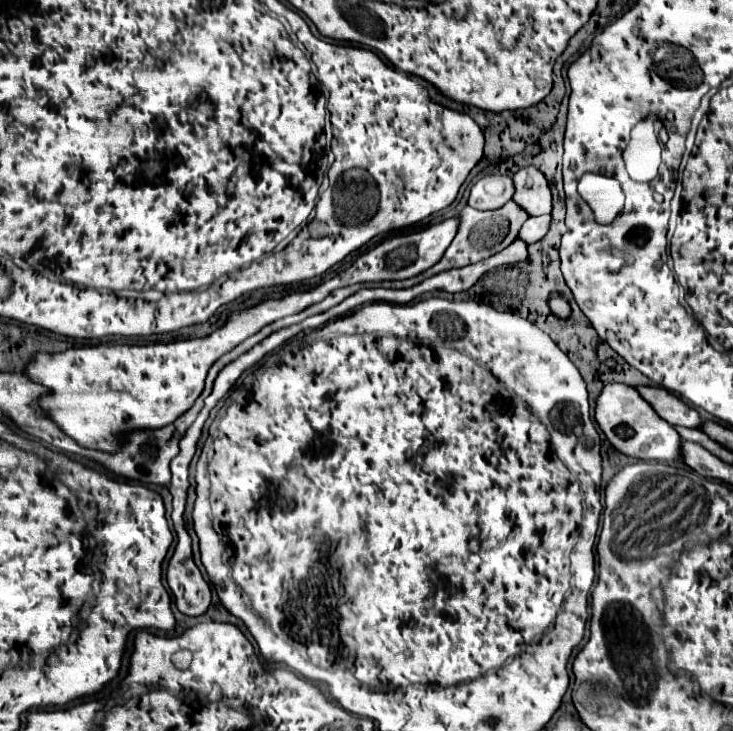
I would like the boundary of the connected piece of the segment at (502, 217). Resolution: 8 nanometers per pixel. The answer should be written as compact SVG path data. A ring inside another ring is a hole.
M508 201L504 207L500 207L496 211L478 211L478 209L472 209L472 207L464 207L458 213L456 237L450 243L450 247L446 249L444 257L432 269L426 269L424 273L412 277L414 285L432 277L432 275L436 275L436 273L440 273L440 271L446 271L446 269L452 269L452 267L466 267L466 265L482 261L486 257L496 255L498 251L502 251L506 245L510 245L518 237L518 231L520 231L520 227L526 219L528 219L528 215L514 201Z

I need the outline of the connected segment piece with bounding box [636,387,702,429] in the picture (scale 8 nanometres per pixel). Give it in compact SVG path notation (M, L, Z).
M636 387L636 391L670 425L682 425L682 427L692 427L692 429L700 427L702 417L698 415L698 411L690 407L686 401L682 401L678 395L662 387Z

